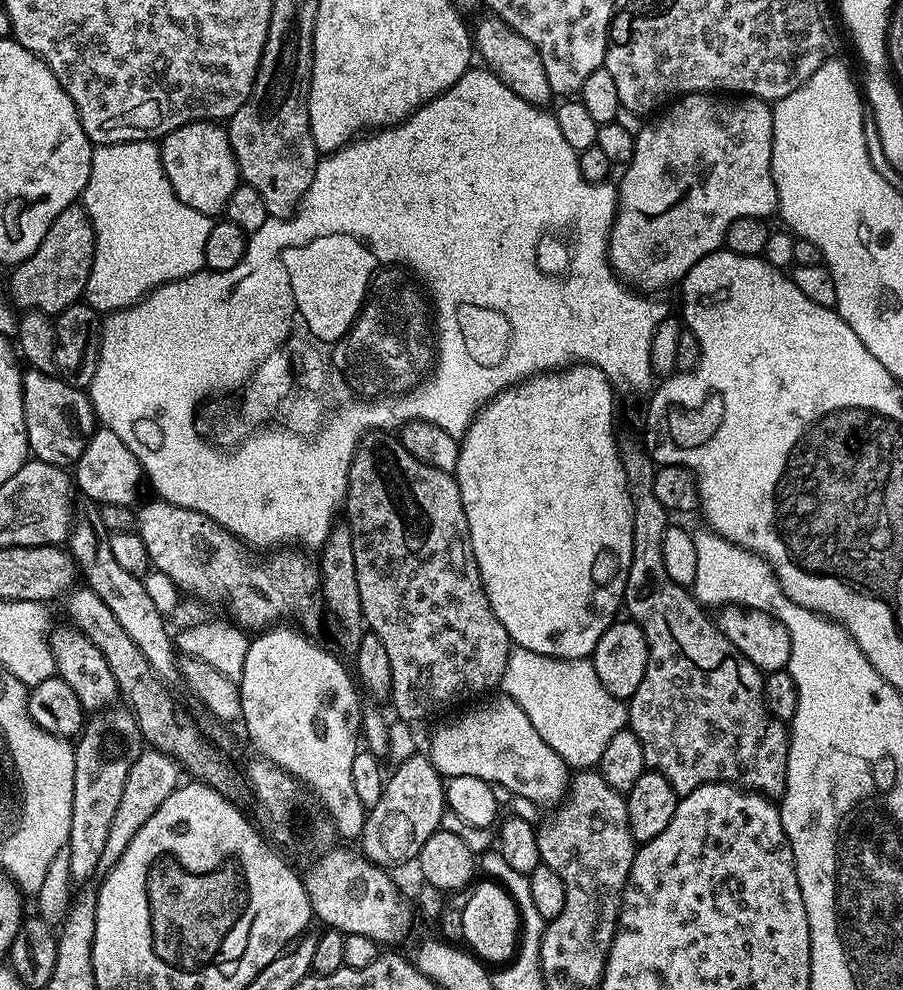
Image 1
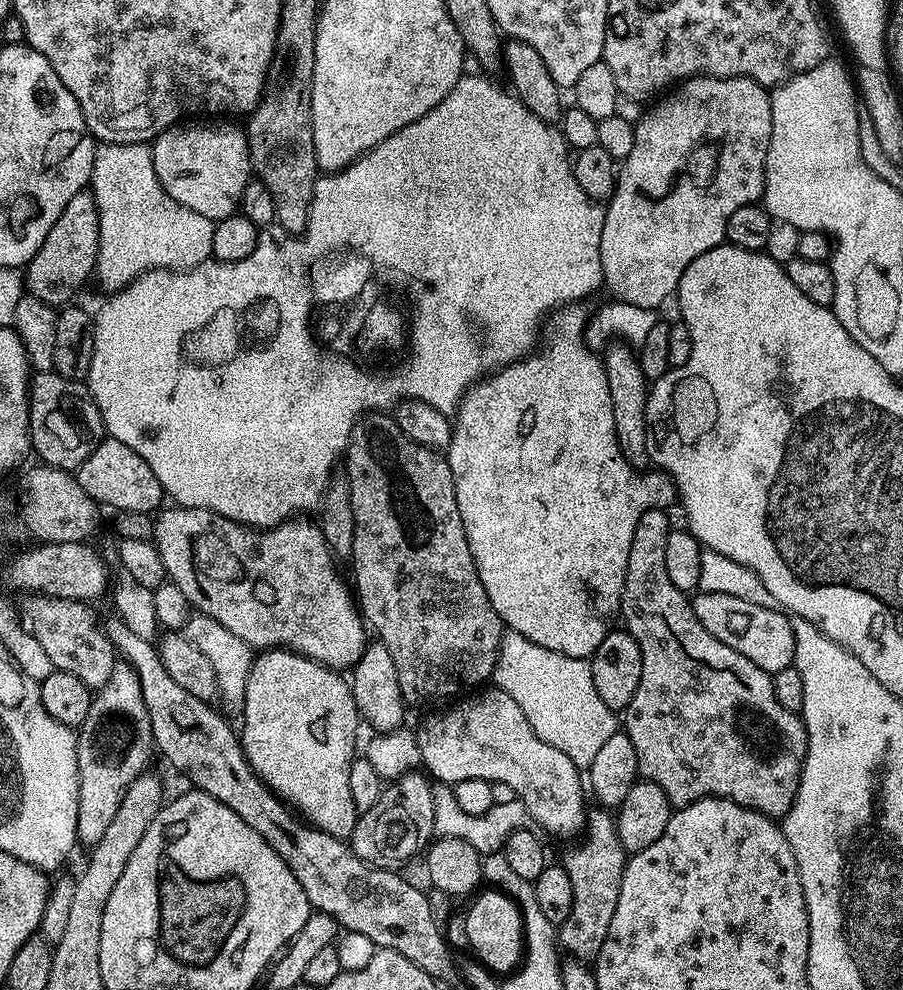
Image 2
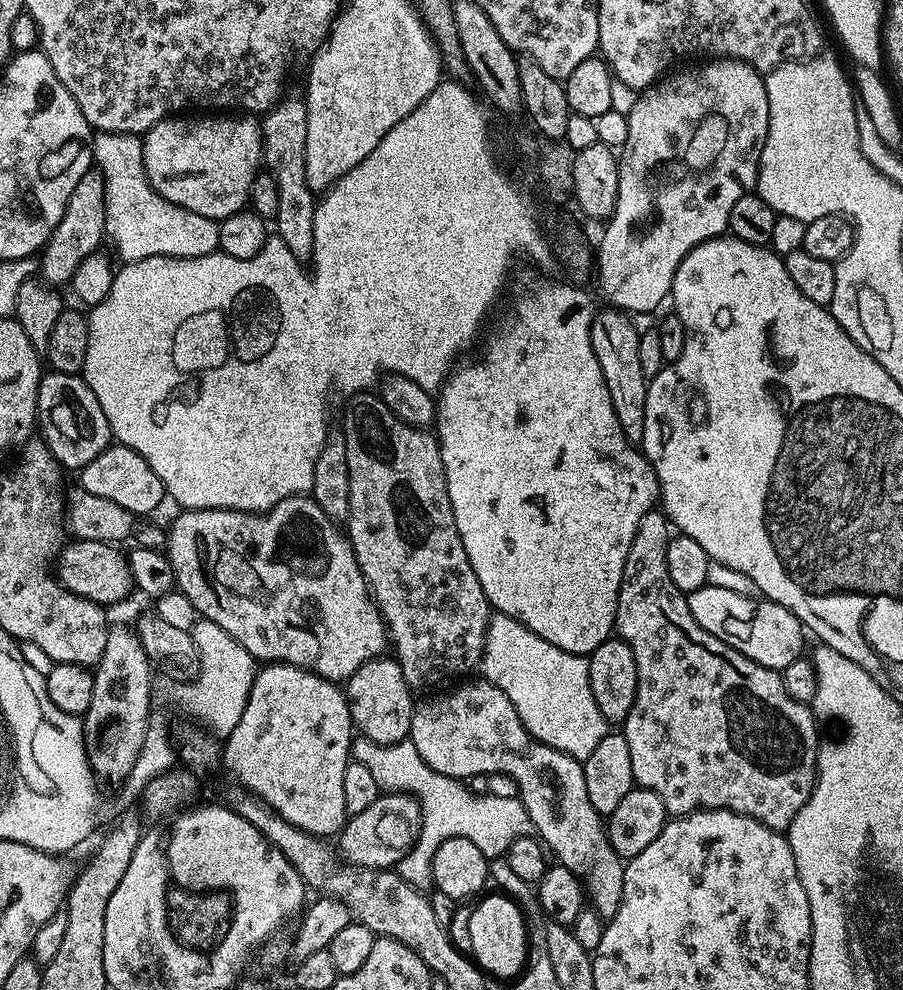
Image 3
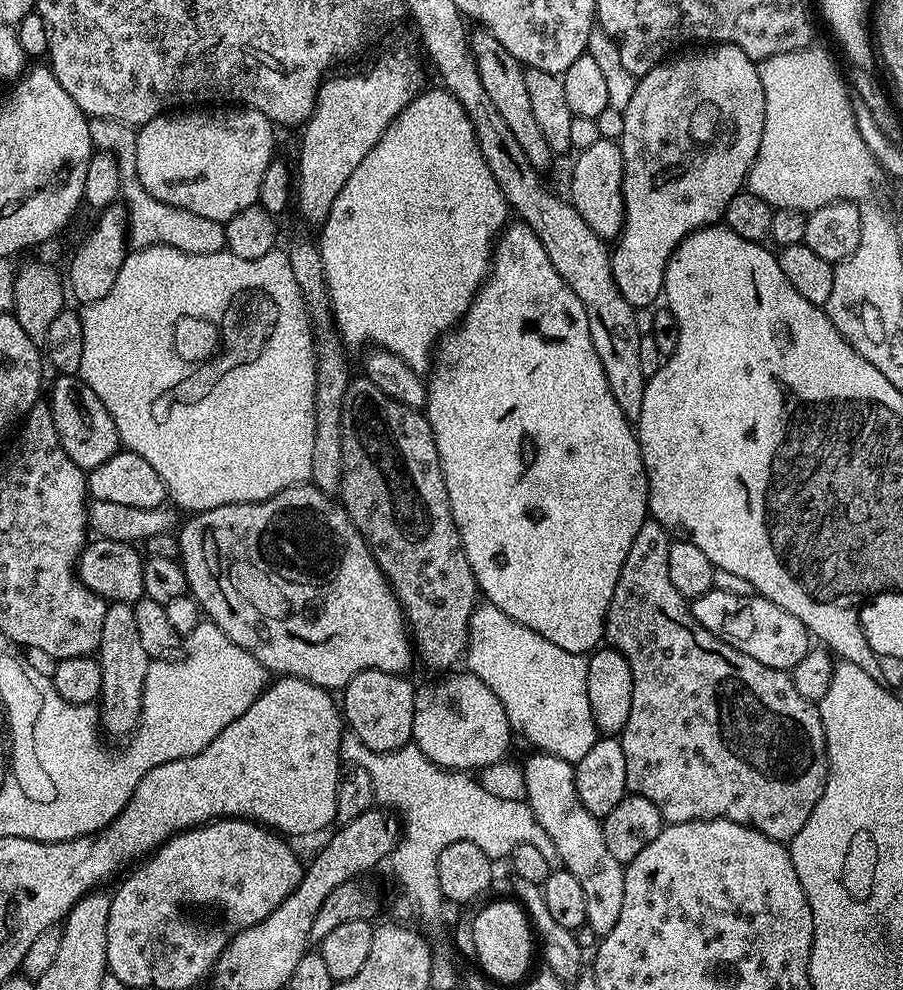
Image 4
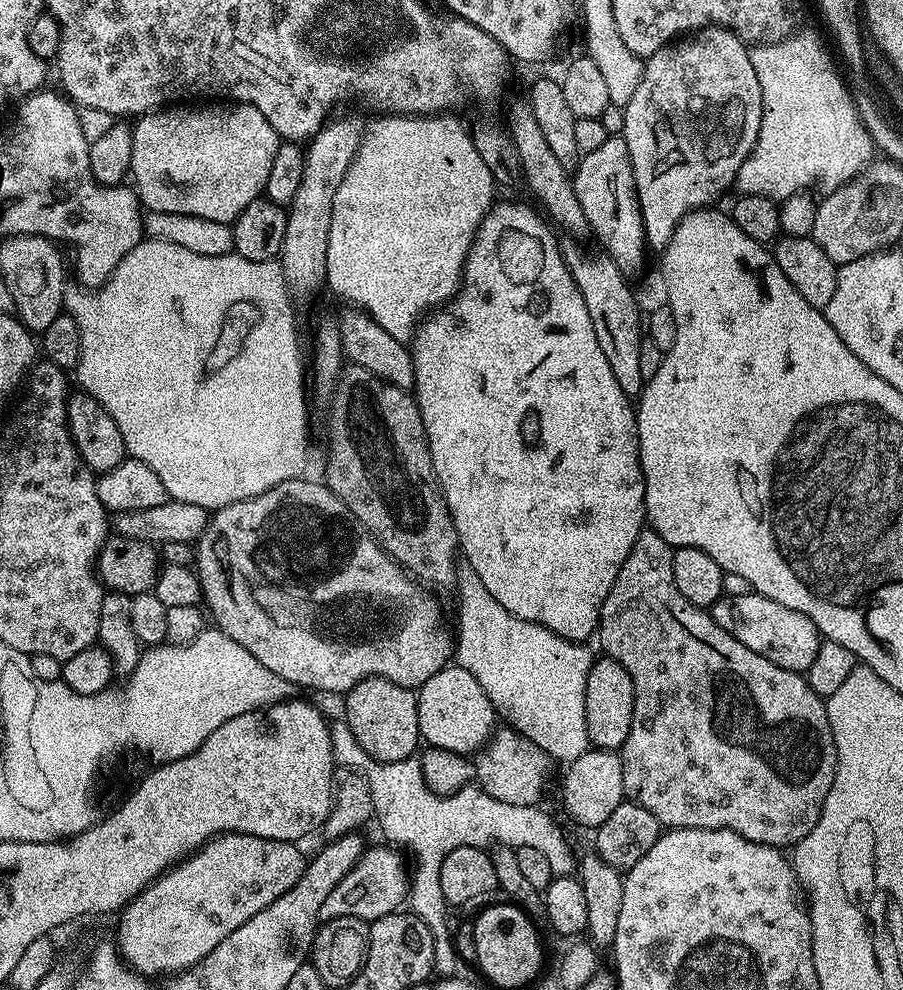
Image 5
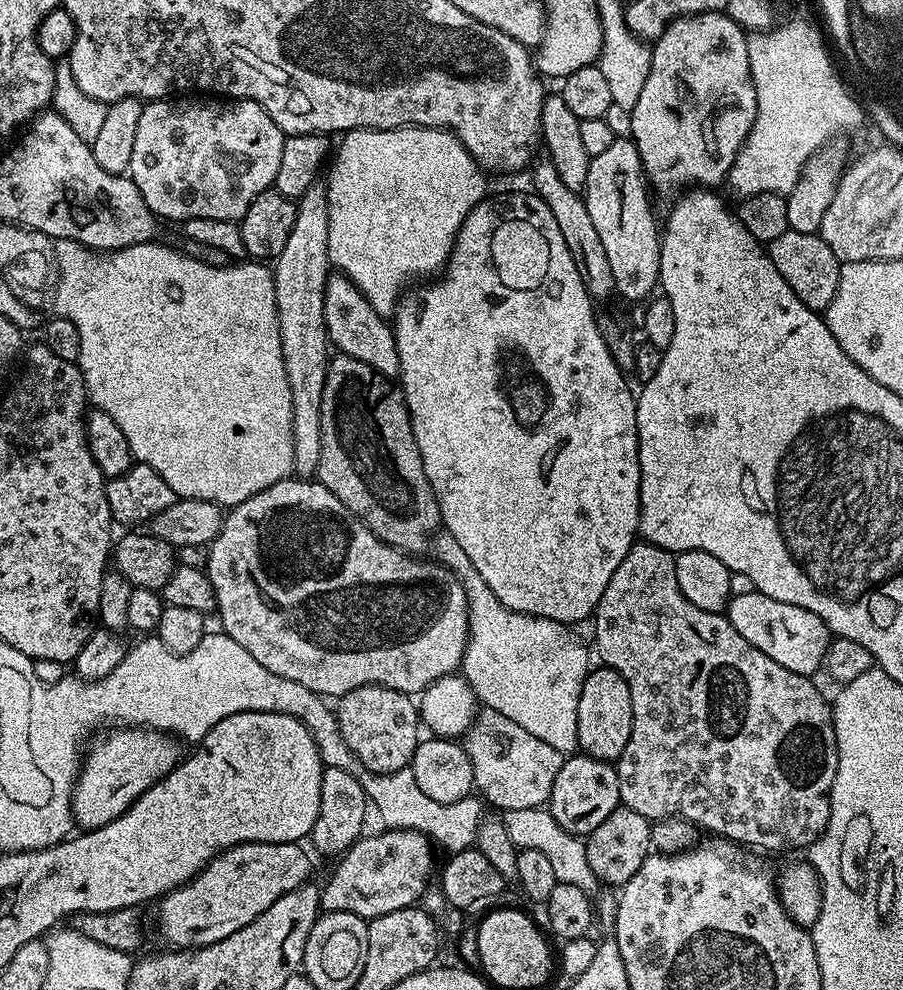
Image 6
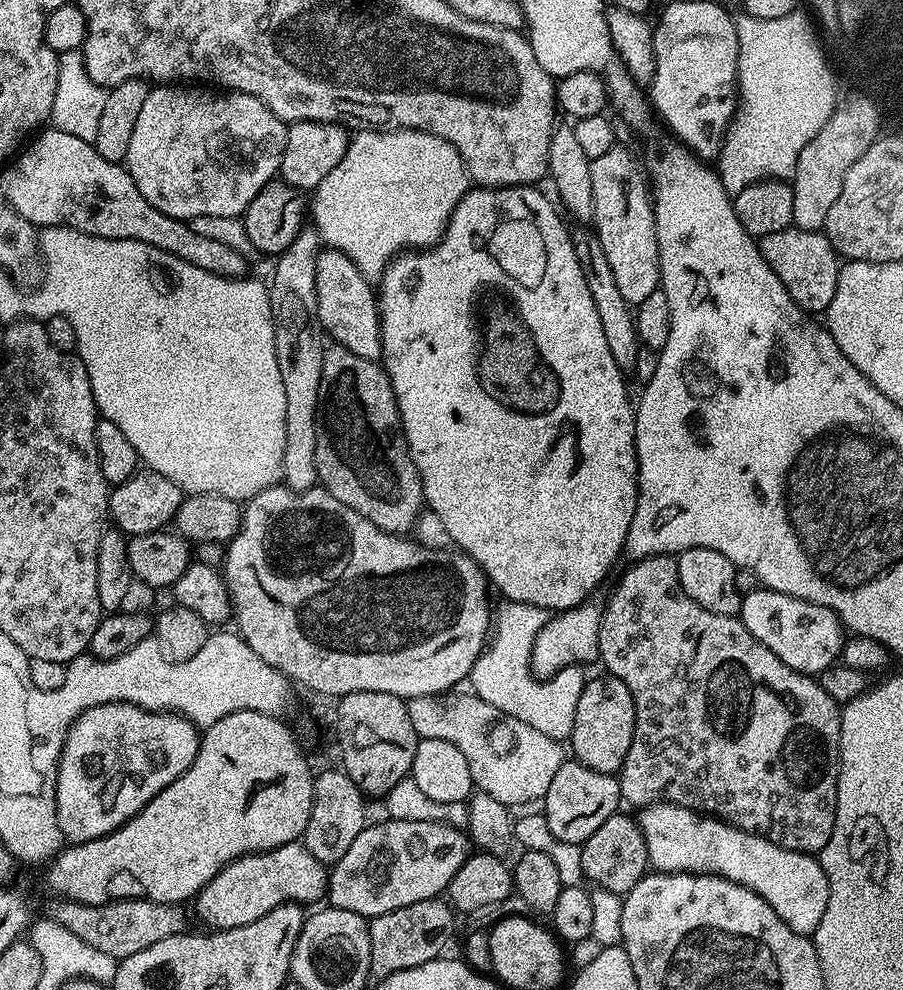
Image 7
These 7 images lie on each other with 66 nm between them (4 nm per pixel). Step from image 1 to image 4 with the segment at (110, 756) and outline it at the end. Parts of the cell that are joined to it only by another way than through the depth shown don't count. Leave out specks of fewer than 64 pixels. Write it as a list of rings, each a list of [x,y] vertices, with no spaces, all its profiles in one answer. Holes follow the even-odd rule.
[[[109,603],[106,618],[102,621],[98,659],[102,670],[102,690],[98,701],[100,727],[105,737],[113,736],[114,739],[123,741],[131,737],[140,722],[146,670],[150,663],[146,650],[138,638],[133,605]]]

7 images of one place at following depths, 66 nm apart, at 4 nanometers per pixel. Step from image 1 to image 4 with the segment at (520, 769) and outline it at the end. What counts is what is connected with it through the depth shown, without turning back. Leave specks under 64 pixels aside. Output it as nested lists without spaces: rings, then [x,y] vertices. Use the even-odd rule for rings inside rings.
[[[460,671],[417,689],[411,741],[441,768],[470,772],[503,761],[514,733],[498,696],[476,675]],[[533,753],[523,763],[525,776],[526,802],[531,806],[539,824],[555,844],[561,864],[582,885],[586,895],[587,927],[598,938],[614,930],[622,912],[625,898],[625,865],[606,847],[603,823],[584,806],[577,797],[575,767],[548,753]]]

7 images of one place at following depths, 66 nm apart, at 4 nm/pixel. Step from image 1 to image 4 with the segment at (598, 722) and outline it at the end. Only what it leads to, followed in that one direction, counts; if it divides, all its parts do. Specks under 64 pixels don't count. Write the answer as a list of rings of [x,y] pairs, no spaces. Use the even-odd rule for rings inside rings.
[[[480,602],[468,627],[466,668],[498,696],[513,733],[521,732],[533,749],[575,766],[596,745],[598,729],[586,694],[588,661],[584,656],[554,646],[550,638],[514,622],[498,606]]]

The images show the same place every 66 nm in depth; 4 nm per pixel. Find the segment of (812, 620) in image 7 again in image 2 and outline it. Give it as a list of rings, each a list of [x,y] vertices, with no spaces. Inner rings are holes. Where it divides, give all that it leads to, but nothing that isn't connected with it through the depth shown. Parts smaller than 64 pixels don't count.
[[[703,590],[697,591],[691,597],[691,602],[698,622],[702,622],[702,626],[706,626],[706,630],[710,630],[718,642],[726,642],[726,646],[738,650],[742,658],[750,658],[754,666],[769,674],[793,667],[796,630],[793,621],[779,607],[754,606],[754,602],[742,602],[742,598],[734,598],[730,594],[714,594]]]

